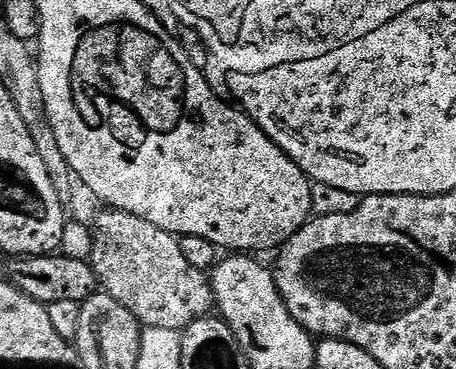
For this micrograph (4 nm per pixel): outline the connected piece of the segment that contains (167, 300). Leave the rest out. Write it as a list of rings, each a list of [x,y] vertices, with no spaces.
[[[112,208],[102,211],[102,214],[91,222],[92,250],[88,261],[100,289],[119,300],[119,304],[123,304],[127,312],[135,315],[142,327],[154,326],[180,332],[195,320],[206,317],[214,309],[210,275],[199,268],[191,268],[191,263],[183,256],[180,241],[174,235],[163,232],[163,228],[155,228],[155,224],[147,224],[147,220],[139,220],[139,216],[131,212]]]

